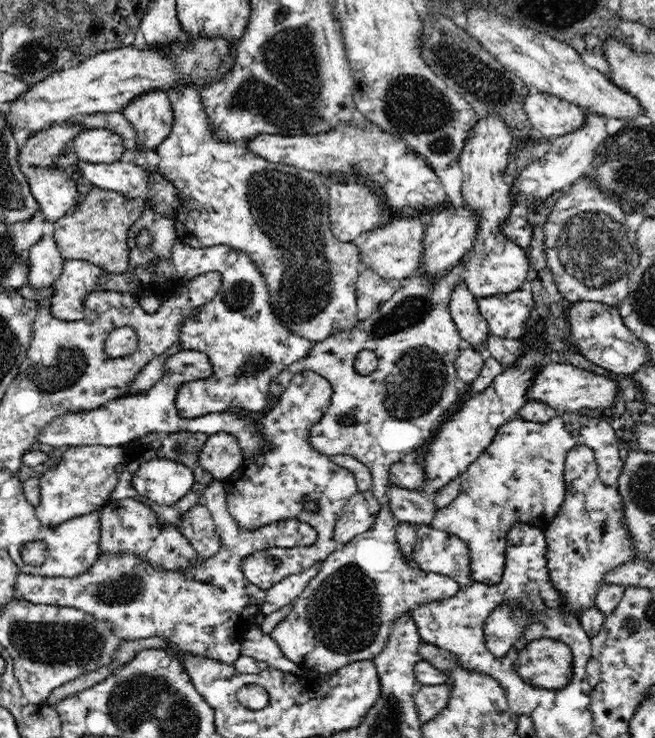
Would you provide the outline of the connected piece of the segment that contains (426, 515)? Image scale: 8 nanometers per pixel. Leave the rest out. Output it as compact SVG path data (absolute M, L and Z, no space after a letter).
M392 484L388 488L384 502L389 504L389 508L399 524L430 525L438 510L427 494Z

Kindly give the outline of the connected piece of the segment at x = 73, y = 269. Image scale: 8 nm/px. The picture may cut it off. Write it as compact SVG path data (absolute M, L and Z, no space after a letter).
M65 260L62 274L57 278L57 282L51 287L54 293L49 299L51 313L60 320L77 321L84 316L84 300L88 293L97 292L99 288L100 276L104 276L107 270L104 267L94 266L83 260Z

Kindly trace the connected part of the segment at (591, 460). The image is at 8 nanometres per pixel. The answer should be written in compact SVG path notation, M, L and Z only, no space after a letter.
M584 446L574 447L573 450L568 452L565 456L565 486L566 490L563 506L560 508L558 515L554 518L554 520L550 521L550 524L544 530L546 534L546 541L549 542L549 551L546 552L546 557L548 559L549 576L552 577L553 584L560 589L562 595L566 596L567 608L571 608L571 614L572 610L577 610L578 616L580 616L582 612L585 612L595 606L597 592L605 584L604 576L606 576L606 572L614 570L614 568L616 568L616 566L620 566L620 564L626 564L626 562L635 560L635 558L633 558L634 551L632 551L632 541L630 540L630 537L628 537L628 532L625 528L623 528L622 524L624 518L622 495L618 495L616 487L606 486L606 484L603 484L600 481L598 465L595 462L595 454L591 448Z

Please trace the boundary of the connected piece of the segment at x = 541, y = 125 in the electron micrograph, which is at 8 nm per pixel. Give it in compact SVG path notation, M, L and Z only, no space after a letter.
M531 91L523 100L523 108L532 130L544 132L546 136L558 132L560 136L572 135L588 122L580 107L540 91Z

